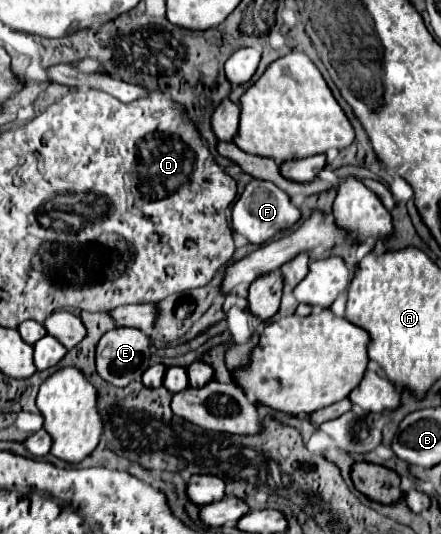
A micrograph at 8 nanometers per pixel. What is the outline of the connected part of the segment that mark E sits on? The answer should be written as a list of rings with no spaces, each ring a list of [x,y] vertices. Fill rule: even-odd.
[[[115,327],[97,345],[97,373],[115,387],[139,381],[149,367],[149,359],[149,335],[133,327]]]

